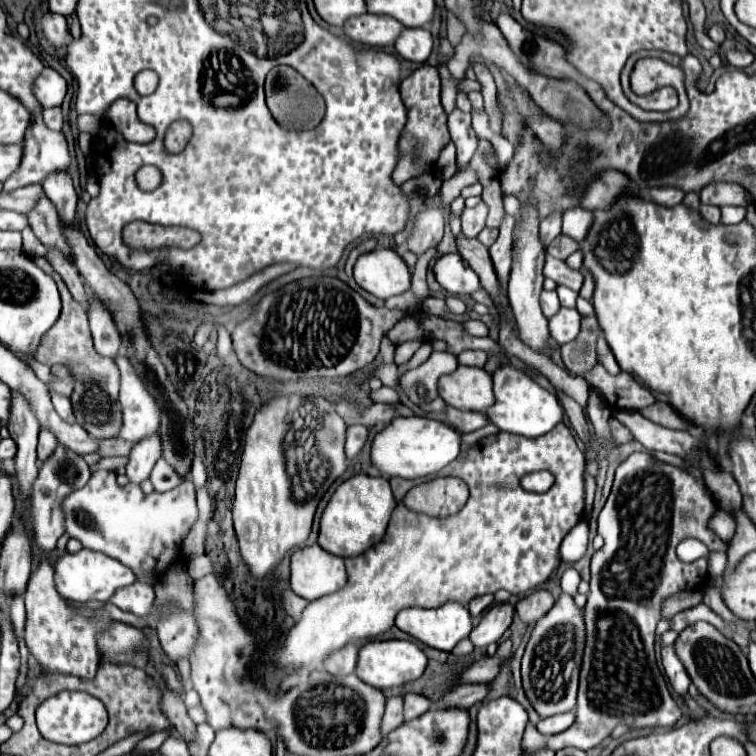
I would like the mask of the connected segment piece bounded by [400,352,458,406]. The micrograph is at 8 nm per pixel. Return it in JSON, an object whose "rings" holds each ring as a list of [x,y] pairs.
{"rings":[[[432,352],[430,358],[414,370],[406,370],[400,376],[400,388],[416,406],[430,402],[438,396],[438,378],[454,372],[458,360],[452,352]]]}

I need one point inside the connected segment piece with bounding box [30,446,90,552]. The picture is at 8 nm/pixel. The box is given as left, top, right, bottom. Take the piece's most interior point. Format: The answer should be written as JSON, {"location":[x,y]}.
{"location":[64,471]}

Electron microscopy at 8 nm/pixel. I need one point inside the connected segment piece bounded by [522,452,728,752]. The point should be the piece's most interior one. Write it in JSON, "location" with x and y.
{"location":[653,506]}

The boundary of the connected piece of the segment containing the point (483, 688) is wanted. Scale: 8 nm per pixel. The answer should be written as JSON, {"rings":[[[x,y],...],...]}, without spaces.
{"rings":[[[462,684],[452,692],[444,694],[442,708],[470,708],[476,702],[482,702],[490,692],[490,684]]]}

